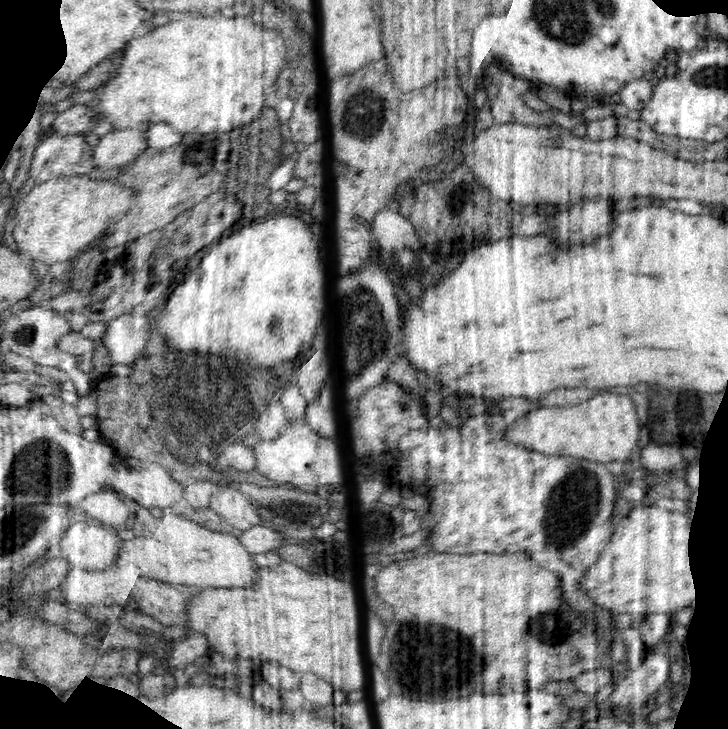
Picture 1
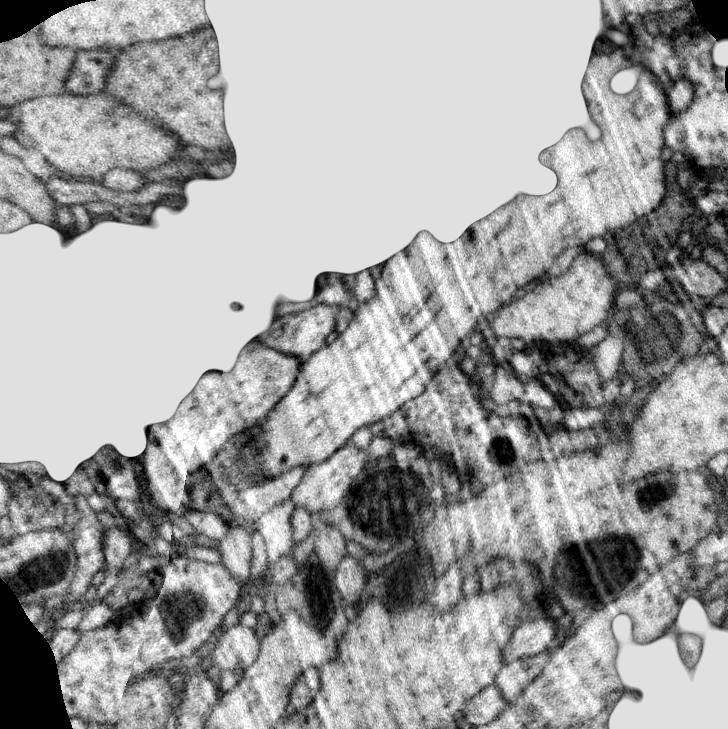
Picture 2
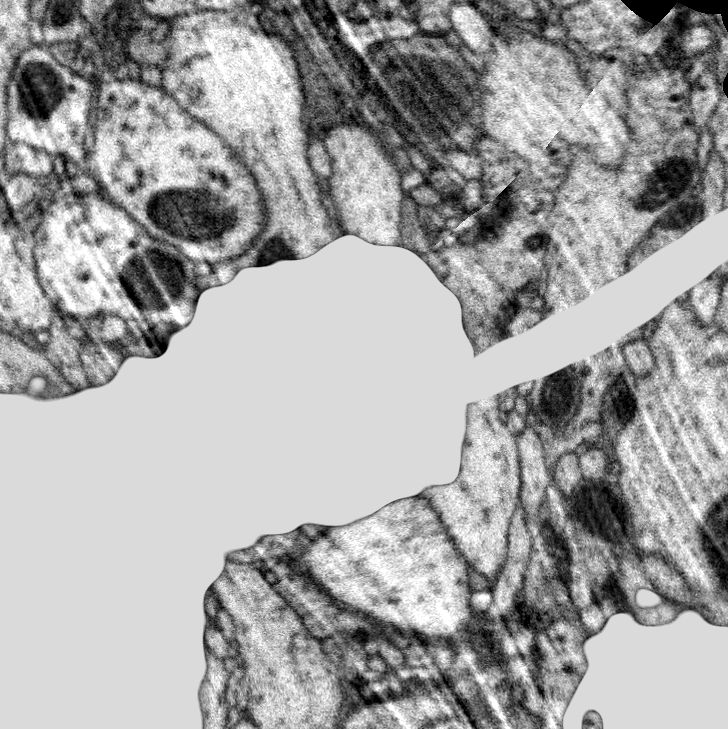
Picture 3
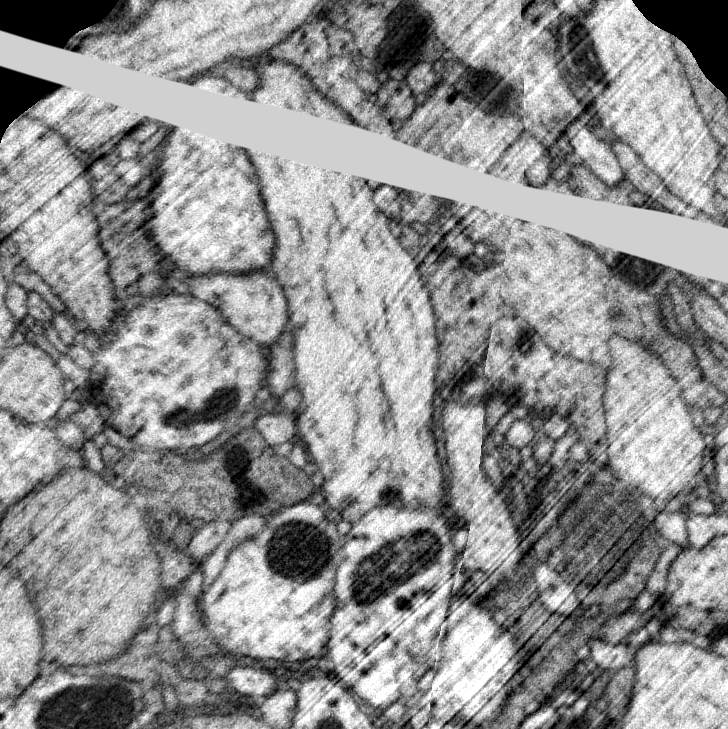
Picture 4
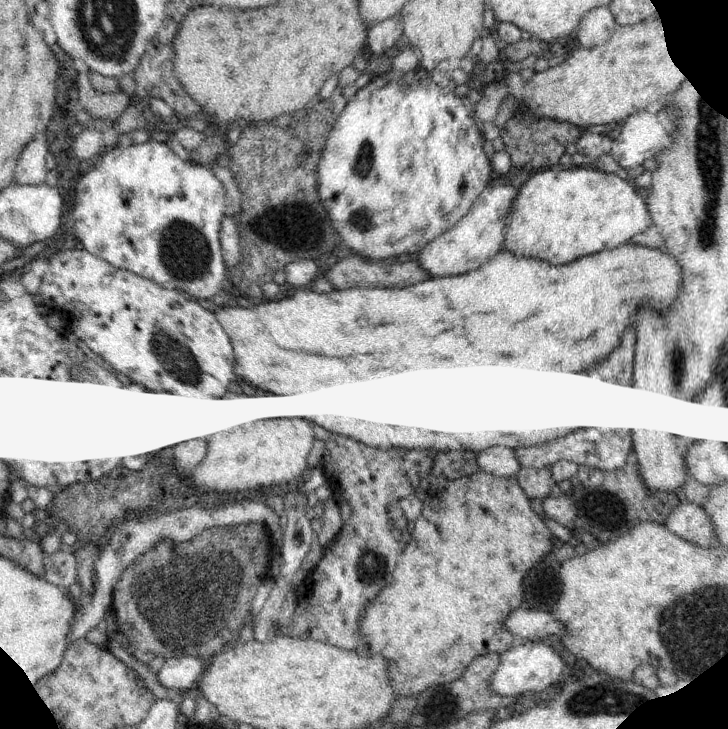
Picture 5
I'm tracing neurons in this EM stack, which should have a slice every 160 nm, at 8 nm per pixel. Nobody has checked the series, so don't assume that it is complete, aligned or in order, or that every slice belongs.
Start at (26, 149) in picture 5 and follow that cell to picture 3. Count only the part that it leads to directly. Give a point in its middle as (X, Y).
(18, 159)

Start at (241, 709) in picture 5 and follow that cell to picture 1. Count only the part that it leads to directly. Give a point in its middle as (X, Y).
(650, 564)

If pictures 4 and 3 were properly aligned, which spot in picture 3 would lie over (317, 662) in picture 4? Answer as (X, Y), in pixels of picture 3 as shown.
(79, 171)

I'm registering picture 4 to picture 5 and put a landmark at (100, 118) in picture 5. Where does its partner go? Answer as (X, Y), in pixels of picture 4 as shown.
(200, 670)

